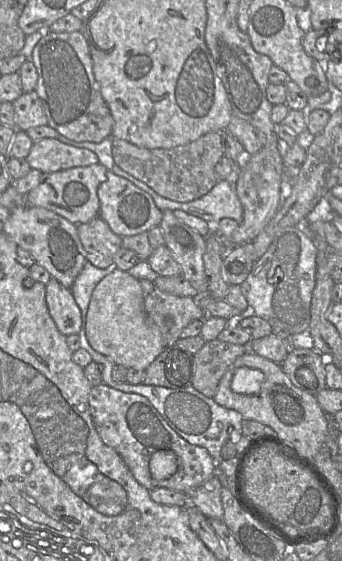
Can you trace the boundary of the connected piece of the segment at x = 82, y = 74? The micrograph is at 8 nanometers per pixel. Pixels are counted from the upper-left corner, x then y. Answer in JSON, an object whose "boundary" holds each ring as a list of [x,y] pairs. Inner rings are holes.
{"boundary":[[[45,31],[27,60],[34,64],[38,74],[34,92],[42,103],[49,127],[77,142],[101,142],[111,136],[113,118],[94,77],[90,49],[81,31],[62,33]]]}

